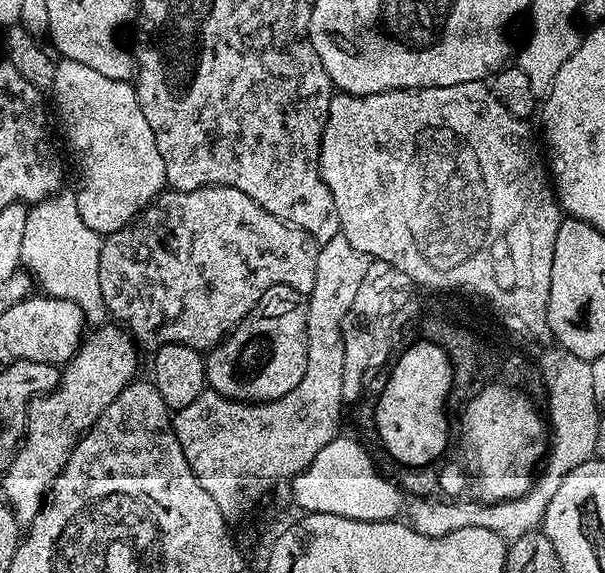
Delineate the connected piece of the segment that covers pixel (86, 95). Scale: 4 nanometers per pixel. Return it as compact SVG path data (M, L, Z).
M60 58L56 60L50 100L54 105L55 115L56 112L60 115L64 136L72 147L72 156L76 159L77 166L80 167L80 188L75 189L78 214L82 214L86 226L90 226L90 230L95 232L107 234L122 230L122 226L136 219L165 191L168 183L162 154L158 154L158 142L154 142L154 130L150 130L150 122L146 122L142 114L142 106L138 106L135 87L126 80L106 78L106 74L98 74L98 70L82 66L82 62Z

